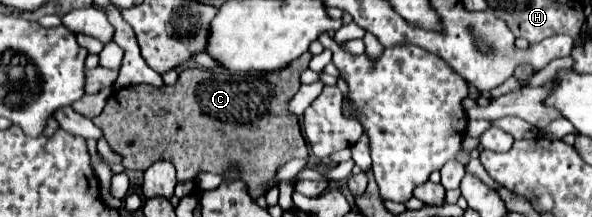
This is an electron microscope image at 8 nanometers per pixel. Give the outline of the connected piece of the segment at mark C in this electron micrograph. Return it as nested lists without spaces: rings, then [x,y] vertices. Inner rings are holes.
[[[311,52],[301,54],[287,68],[277,72],[261,74],[231,74],[231,72],[209,72],[203,68],[183,68],[175,86],[155,88],[151,84],[137,84],[121,88],[111,94],[105,110],[93,118],[93,122],[107,136],[109,146],[123,156],[127,170],[145,172],[153,162],[167,160],[177,168],[179,182],[195,180],[197,172],[207,170],[213,174],[239,176],[247,182],[249,194],[259,198],[265,194],[269,182],[277,176],[279,168],[291,158],[307,158],[307,146],[301,136],[299,118],[289,112],[289,102],[301,86],[301,72],[309,68]],[[237,164],[239,172],[229,172],[229,166]]]

